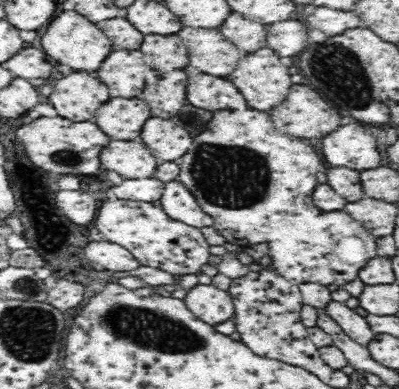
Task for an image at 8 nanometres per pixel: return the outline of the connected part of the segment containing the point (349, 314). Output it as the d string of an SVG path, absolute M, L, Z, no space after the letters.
M332 300L325 313L344 329L348 337L363 347L368 347L376 335L368 326L365 317L360 317L354 310L348 309L344 302Z

